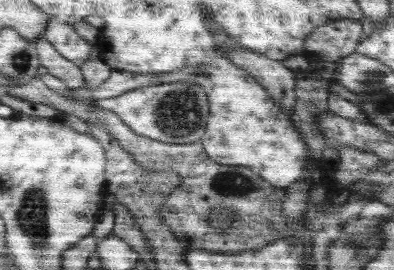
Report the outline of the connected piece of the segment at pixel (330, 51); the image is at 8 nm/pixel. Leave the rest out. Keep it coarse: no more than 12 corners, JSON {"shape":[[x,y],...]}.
{"shape":[[360,20],[316,27],[304,51],[337,62],[355,52]]}

